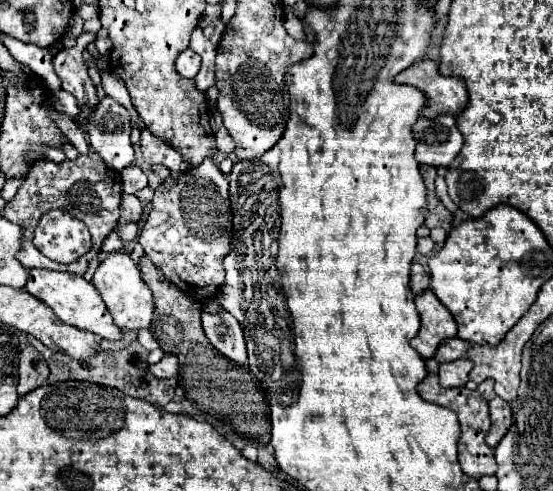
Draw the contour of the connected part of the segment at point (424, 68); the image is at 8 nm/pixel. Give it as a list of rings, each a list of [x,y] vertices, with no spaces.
[[[430,59],[416,61],[394,77],[394,83],[404,83],[420,89],[428,103],[422,109],[424,117],[436,117],[436,113],[458,115],[468,103],[468,91],[462,79],[444,77],[438,73],[438,63]]]

